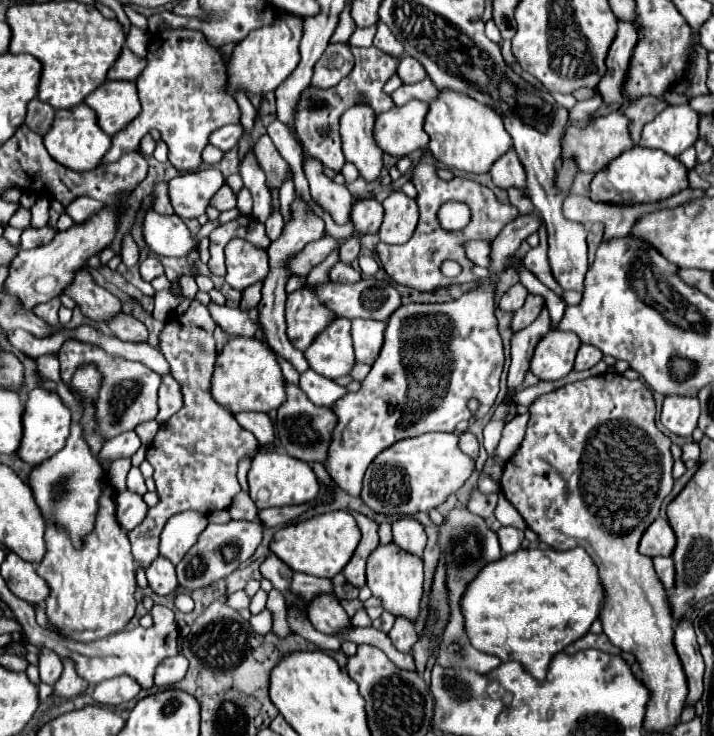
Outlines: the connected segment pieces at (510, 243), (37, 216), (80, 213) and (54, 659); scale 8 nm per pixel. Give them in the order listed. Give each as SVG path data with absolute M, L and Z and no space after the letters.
M535 213L519 215L511 223L503 227L503 231L491 243L491 271L501 273L507 265L507 259L517 251L519 243L527 239L531 233L537 233L541 225L541 217Z
M45 195L35 201L35 205L31 207L31 215L33 215L31 219L33 227L43 227L49 223L49 199Z
M79 197L75 201L69 203L67 207L67 215L75 221L75 223L81 223L81 221L87 221L97 209L101 209L103 203L95 201L95 199L87 199L87 197Z
M41 649L41 655L39 655L39 675L41 675L41 681L53 687L59 681L61 673L63 673L61 659L55 653L51 653L49 649Z

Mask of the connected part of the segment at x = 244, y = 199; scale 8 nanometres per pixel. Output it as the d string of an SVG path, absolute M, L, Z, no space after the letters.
M243 187L239 191L239 195L237 195L237 207L239 207L239 211L251 215L251 193L249 193L247 187Z

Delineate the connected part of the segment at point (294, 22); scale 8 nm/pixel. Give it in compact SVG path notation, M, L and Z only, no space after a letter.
M279 9L279 21L273 27L255 29L235 45L227 63L225 91L231 97L239 91L251 95L265 95L269 91L275 91L299 63L301 33L303 33L303 19Z

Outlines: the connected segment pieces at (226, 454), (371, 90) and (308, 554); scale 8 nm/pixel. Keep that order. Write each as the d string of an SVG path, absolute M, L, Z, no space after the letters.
M197 299L185 315L175 314L164 323L161 332L161 351L171 365L171 375L183 389L183 407L167 423L159 427L153 443L147 447L147 461L153 465L153 479L157 483L159 505L147 511L147 517L131 533L133 557L137 567L147 567L159 555L159 535L171 515L187 509L209 515L217 509L227 509L233 497L241 491L237 481L237 461L255 455L259 443L255 435L243 429L233 413L219 405L211 395L211 375L215 363L215 321L207 305Z
M373 45L371 47L351 47L351 53L355 55L353 71L337 87L331 87L331 89L311 89L309 87L309 89L305 89L303 97L301 97L299 113L295 117L297 119L297 135L299 135L305 151L313 159L319 159L325 167L329 167L333 171L341 171L345 165L343 151L341 151L341 135L339 135L341 115L359 103L369 105L373 109L375 117L395 105L393 99L383 93L383 85L397 71L399 61L395 57L389 57L383 51L375 49Z
M331 511L279 529L269 549L293 571L315 575L315 577L335 577L349 563L359 541L361 541L361 533L353 515L347 511Z

